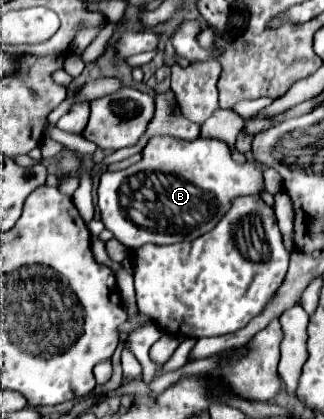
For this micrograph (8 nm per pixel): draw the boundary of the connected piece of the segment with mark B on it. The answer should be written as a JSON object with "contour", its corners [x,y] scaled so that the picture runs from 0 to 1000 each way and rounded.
{"contour":[[[611,327],[599,337],[562,337],[562,332],[463,332],[457,346],[438,356],[438,379],[414,394],[401,394],[383,408],[321,408],[309,418],[302,442],[302,499],[315,513],[321,542],[395,594],[420,594],[444,580],[556,580],[574,570],[605,570],[630,551],[648,551],[667,542],[673,523],[698,508],[698,494],[710,494],[710,475],[735,465],[796,465],[809,451],[809,403],[790,384],[759,384],[753,394],[735,394],[710,356],[691,337],[673,332],[630,332]]]}

